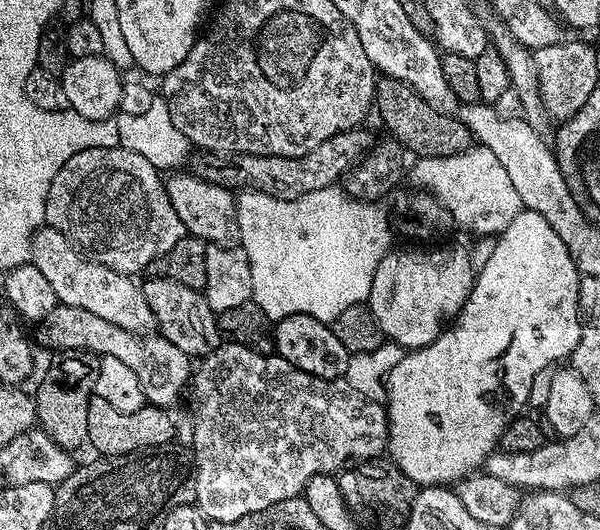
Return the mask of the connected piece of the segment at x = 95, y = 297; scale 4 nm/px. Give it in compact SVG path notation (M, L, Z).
M43 224L34 231L30 241L30 262L40 268L48 284L52 284L52 292L56 292L61 305L85 308L133 334L145 334L155 329L152 308L148 308L148 300L144 300L141 285L131 275L121 274L83 256L73 242L56 232L56 228Z

